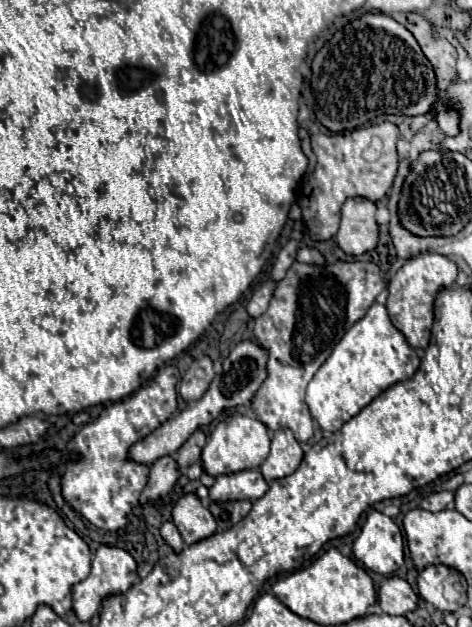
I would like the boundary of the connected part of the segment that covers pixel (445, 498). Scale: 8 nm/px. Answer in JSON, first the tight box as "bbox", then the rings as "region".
{"bbox":[420,492,454,512],"region":[[[434,492],[428,498],[424,498],[420,506],[430,510],[430,512],[438,512],[438,510],[444,510],[446,506],[452,506],[452,502],[454,502],[452,492]]]}

